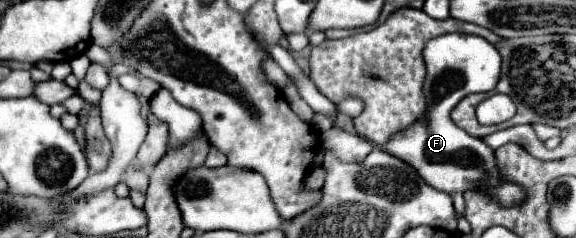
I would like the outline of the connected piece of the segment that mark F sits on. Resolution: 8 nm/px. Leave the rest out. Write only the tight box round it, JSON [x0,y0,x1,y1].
[380,33,524,205]

